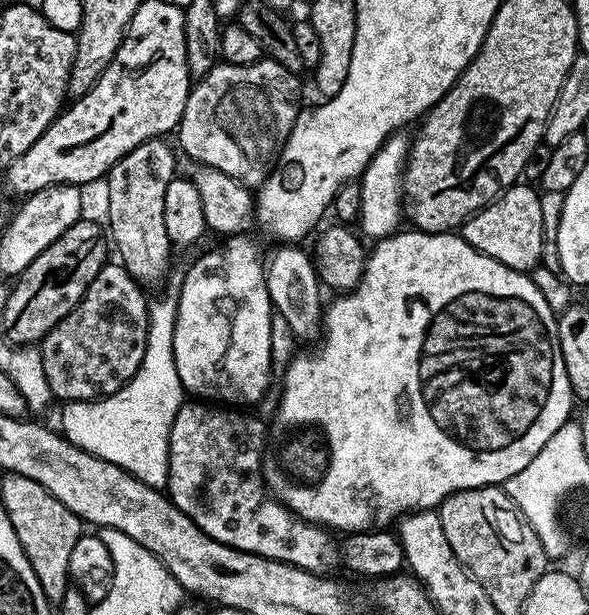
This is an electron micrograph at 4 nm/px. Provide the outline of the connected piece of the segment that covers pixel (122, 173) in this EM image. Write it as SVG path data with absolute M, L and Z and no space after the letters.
M164 138L148 139L124 155L107 176L111 243L121 254L121 266L142 285L148 285L164 273L171 252L167 228L163 225L163 193L167 193L167 185L175 177L177 159L165 142Z

